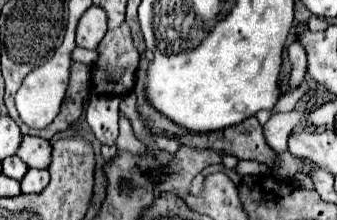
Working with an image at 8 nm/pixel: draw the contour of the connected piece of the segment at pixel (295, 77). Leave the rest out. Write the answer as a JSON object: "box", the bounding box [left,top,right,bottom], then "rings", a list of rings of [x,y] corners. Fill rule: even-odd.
{"box":[288,42,307,89],"rings":[[[293,42],[288,47],[288,57],[290,63],[292,63],[292,73],[290,73],[290,87],[292,89],[298,89],[302,79],[304,79],[304,73],[307,71],[307,55],[304,51],[304,47],[298,42]]]}

